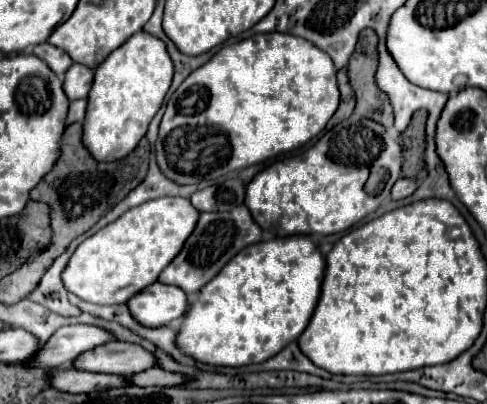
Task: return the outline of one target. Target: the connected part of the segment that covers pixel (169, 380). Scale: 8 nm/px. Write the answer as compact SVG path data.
M148 369L148 371L142 371L142 373L136 373L136 375L130 375L126 377L130 379L132 385L180 385L184 383L184 377L182 375L176 375L176 373L166 373L162 369Z

